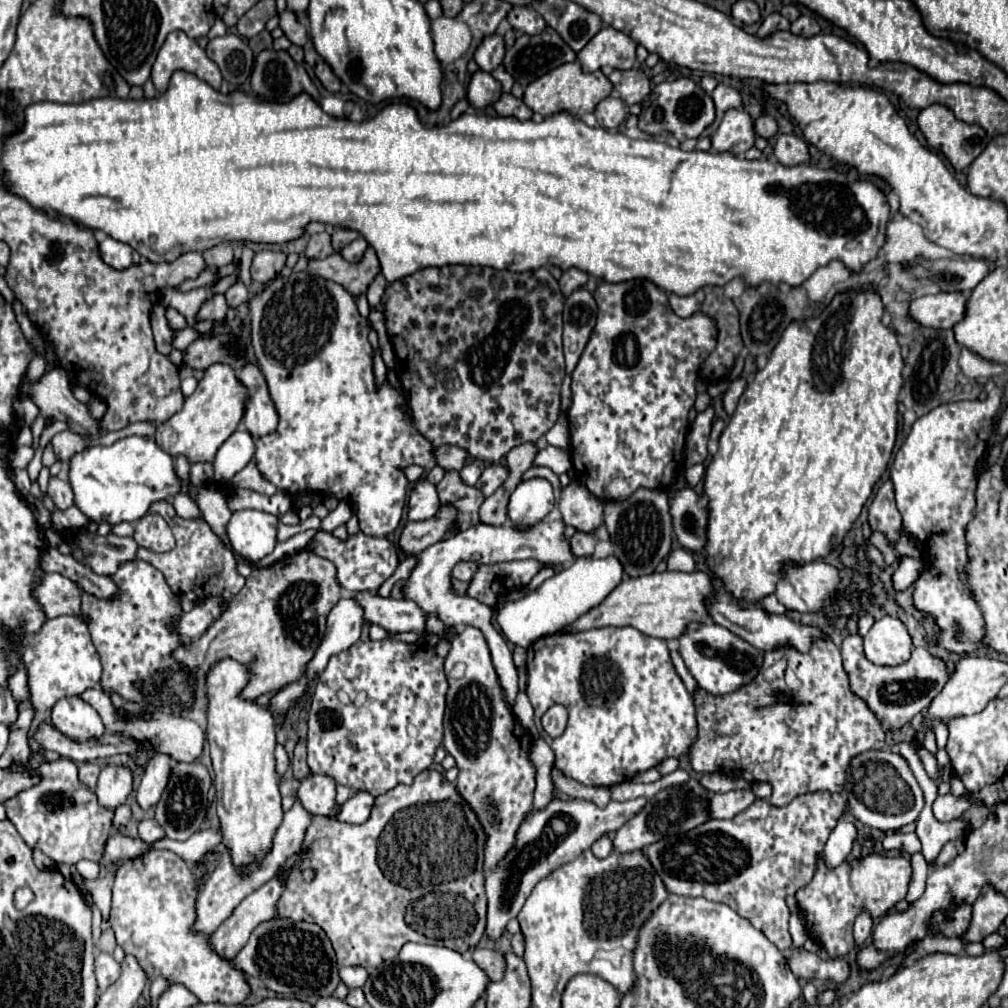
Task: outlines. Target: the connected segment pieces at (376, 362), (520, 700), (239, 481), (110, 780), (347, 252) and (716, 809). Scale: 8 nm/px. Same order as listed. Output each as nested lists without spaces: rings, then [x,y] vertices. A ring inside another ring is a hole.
[[[377,349],[375,357],[373,357],[373,373],[375,373],[375,379],[377,379],[377,385],[381,385],[385,379],[387,379],[387,367],[381,359],[381,351]]]
[[[519,691],[519,693],[517,693],[517,699],[515,699],[515,703],[513,703],[513,713],[515,713],[515,717],[519,719],[519,723],[521,723],[525,729],[529,729],[529,733],[537,735],[537,729],[535,729],[535,725],[533,725],[533,707],[531,707],[529,697],[527,697],[525,691]]]
[[[251,459],[249,465],[231,479],[231,484],[236,488],[253,489],[263,495],[273,495],[277,491],[277,487],[261,475],[255,459]]]
[[[105,765],[97,781],[97,799],[99,805],[115,809],[125,803],[133,789],[133,771],[125,765]]]
[[[359,237],[359,239],[355,239],[353,243],[345,245],[339,253],[341,253],[341,257],[343,257],[343,259],[347,259],[347,261],[355,263],[355,261],[359,261],[359,259],[363,257],[363,251],[365,251],[365,249],[367,249],[367,241],[365,241],[363,237]]]
[[[749,789],[745,791],[729,791],[723,795],[709,795],[707,799],[707,815],[711,819],[731,819],[737,813],[741,813],[749,803],[753,803],[755,797]]]

